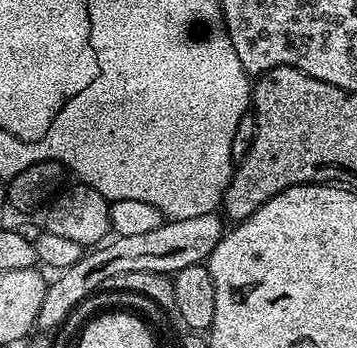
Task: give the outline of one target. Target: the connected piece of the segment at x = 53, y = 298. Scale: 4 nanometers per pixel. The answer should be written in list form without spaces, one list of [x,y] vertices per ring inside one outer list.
[[[218,212],[166,220],[160,228],[152,228],[152,232],[136,236],[114,236],[105,244],[83,253],[79,262],[72,264],[72,268],[61,271],[55,277],[58,279],[47,285],[44,304],[40,304],[37,329],[42,332],[57,331],[57,326],[77,308],[78,302],[84,301],[94,289],[97,291],[102,282],[108,280],[108,276],[120,276],[123,272],[152,272],[173,276],[180,272],[180,268],[203,265],[209,259],[212,248],[220,244],[224,233],[222,222],[224,223],[223,215]]]

